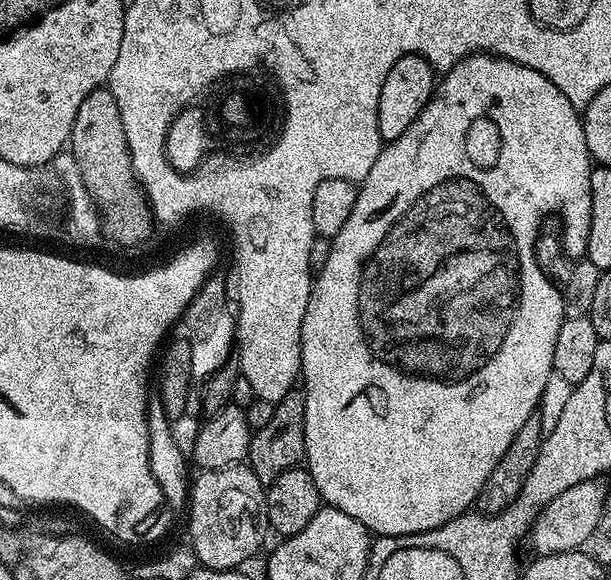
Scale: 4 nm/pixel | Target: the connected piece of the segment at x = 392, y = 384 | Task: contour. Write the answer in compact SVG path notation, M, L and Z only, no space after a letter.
M473 53L470 57L464 57L455 67L444 70L445 77L436 82L431 99L423 111L419 111L419 119L399 135L399 139L388 142L382 148L379 159L375 159L371 171L366 175L365 180L360 182L355 207L351 210L351 216L347 218L347 223L343 223L343 231L339 235L331 238L329 243L329 254L327 263L323 271L319 271L311 281L309 298L307 299L307 311L303 311L301 320L301 376L307 399L307 411L305 412L305 460L304 464L309 470L309 474L315 479L315 487L319 487L319 495L322 502L330 509L338 509L346 515L351 515L351 519L359 519L363 527L368 529L370 534L378 537L398 537L399 535L411 535L412 533L422 533L437 529L443 523L455 519L461 513L470 512L474 508L479 491L487 483L487 475L495 471L495 463L503 459L503 454L507 452L507 447L511 447L511 439L515 439L515 434L519 432L519 427L527 423L527 419L532 413L538 412L542 404L541 396L543 387L547 387L547 379L553 373L553 360L555 359L555 339L559 339L559 327L565 322L565 301L561 297L560 288L551 280L548 272L543 268L542 262L537 261L533 254L533 244L537 241L537 228L541 225L541 220L548 213L558 213L561 216L561 225L565 228L565 249L564 252L574 259L585 257L587 247L587 235L591 231L591 175L595 168L595 162L587 151L587 139L585 138L585 123L582 114L539 71L535 71L526 65L520 65L514 61L509 61L506 57L498 57L491 53Z

